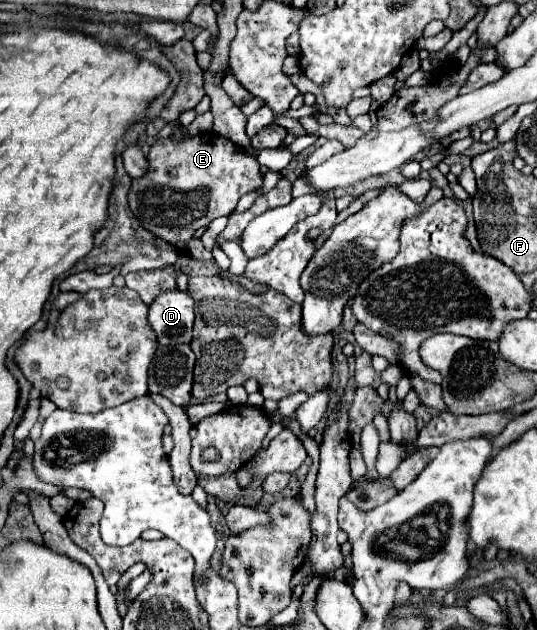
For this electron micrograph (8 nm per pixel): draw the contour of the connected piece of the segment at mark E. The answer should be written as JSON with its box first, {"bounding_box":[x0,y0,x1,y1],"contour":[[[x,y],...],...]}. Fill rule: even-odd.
{"bounding_box":[127,132,263,246],"contour":[[[203,132],[203,134],[191,136],[191,138],[183,138],[183,140],[159,138],[151,146],[147,160],[149,160],[149,168],[147,168],[145,178],[131,180],[131,190],[127,196],[129,208],[145,230],[153,232],[157,238],[161,238],[173,246],[185,246],[193,238],[197,228],[209,226],[209,222],[219,216],[231,214],[231,210],[235,210],[235,206],[243,194],[255,192],[263,186],[259,162],[253,156],[247,156],[231,140],[217,136],[215,132]]]}

